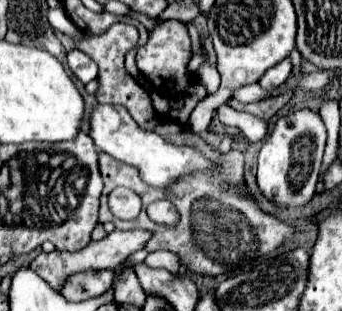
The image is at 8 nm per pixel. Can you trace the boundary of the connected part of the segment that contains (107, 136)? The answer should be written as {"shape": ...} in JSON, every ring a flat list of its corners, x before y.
{"shape":[[98,105,90,115,90,137,98,151,112,155,114,159,138,167,144,183,152,187,168,187,180,175,190,171,210,171,214,165,194,147,176,147,164,141,160,135,140,129,126,107,122,105]]}

